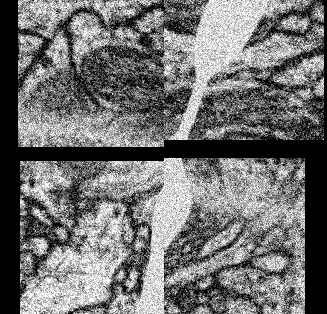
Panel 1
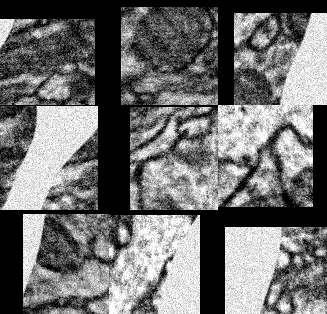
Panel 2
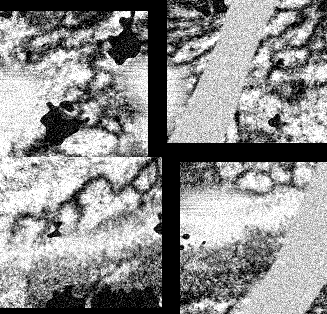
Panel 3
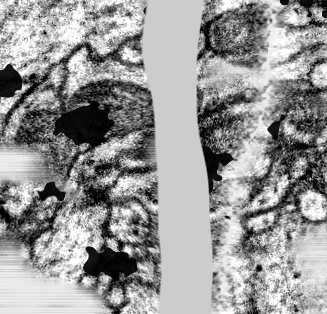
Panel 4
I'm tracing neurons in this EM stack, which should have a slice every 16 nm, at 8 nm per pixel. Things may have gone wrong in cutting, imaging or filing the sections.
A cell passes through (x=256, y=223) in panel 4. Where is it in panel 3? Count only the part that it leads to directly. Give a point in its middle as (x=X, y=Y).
(x=298, y=58)

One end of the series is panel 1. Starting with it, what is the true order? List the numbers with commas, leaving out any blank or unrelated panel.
1, 3, 2, 4

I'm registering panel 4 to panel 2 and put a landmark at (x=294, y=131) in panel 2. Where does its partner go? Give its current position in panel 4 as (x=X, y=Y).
(x=88, y=50)

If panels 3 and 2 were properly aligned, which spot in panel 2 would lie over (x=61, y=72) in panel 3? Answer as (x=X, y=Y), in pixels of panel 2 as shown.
(x=165, y=224)

